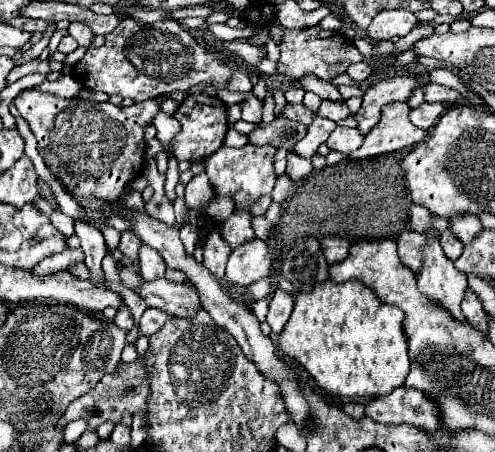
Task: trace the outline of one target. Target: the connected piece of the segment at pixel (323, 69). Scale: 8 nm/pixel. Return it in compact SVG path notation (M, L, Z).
M285 29L283 43L279 45L281 49L281 59L277 61L279 73L285 77L303 77L303 75L317 75L323 81L331 81L339 73L343 73L351 63L363 61L363 55L355 49L351 41L347 41L345 47L345 37L329 37L329 39L315 39L309 37L305 31L299 29Z

